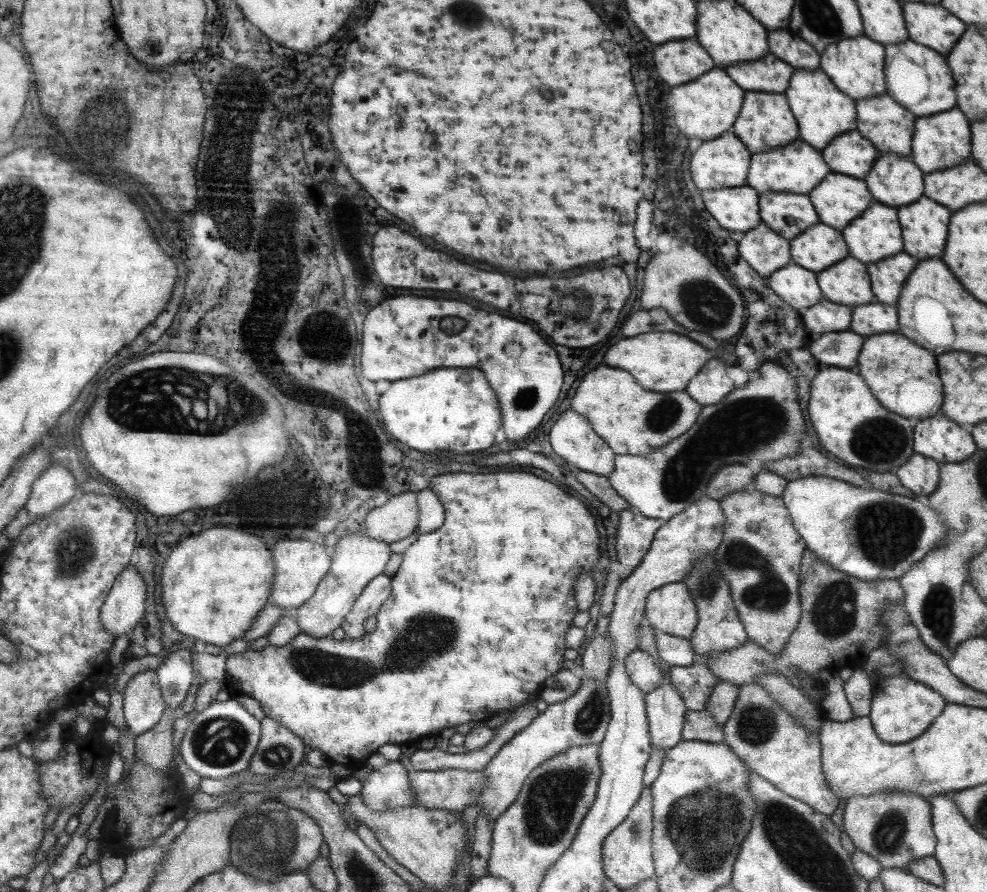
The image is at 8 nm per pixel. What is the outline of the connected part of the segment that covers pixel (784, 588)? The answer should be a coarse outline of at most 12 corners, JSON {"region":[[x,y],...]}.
{"region":[[726,496],[713,557],[748,640],[778,655],[800,623],[808,548],[785,500]]}

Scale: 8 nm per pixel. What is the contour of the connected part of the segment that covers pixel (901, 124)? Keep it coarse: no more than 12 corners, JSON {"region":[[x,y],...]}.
{"region":[[891,94],[857,103],[880,154],[913,154],[917,115]]}

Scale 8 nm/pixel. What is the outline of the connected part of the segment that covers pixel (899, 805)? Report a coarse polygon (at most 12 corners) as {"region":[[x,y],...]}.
{"region":[[925,796],[848,798],[855,848],[883,868],[936,852]]}

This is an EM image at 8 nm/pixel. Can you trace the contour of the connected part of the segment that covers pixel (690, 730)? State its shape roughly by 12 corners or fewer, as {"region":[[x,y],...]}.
{"region":[[687,710],[684,740],[724,742],[706,710]]}

